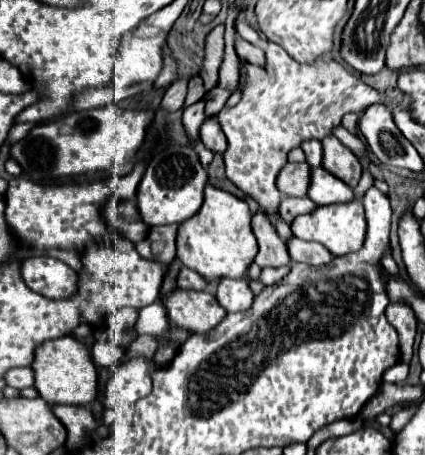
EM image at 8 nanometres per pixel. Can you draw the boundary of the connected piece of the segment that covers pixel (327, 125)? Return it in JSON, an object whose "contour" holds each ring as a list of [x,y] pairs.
{"contour":[[[269,43],[265,49],[265,65],[245,65],[245,87],[243,87],[243,99],[233,107],[233,109],[223,109],[219,111],[219,123],[227,135],[229,147],[225,149],[225,167],[227,167],[227,177],[243,189],[247,195],[251,195],[265,211],[269,217],[275,215],[279,201],[283,195],[275,187],[275,179],[279,175],[279,169],[287,165],[287,153],[293,147],[299,147],[301,141],[305,139],[323,139],[325,135],[331,133],[335,125],[341,123],[345,113],[363,113],[365,107],[373,103],[385,103],[389,101],[381,97],[375,89],[365,85],[359,77],[351,75],[339,61],[317,61],[315,65],[303,65],[297,63],[287,55],[285,49],[281,49],[275,43]]]}

